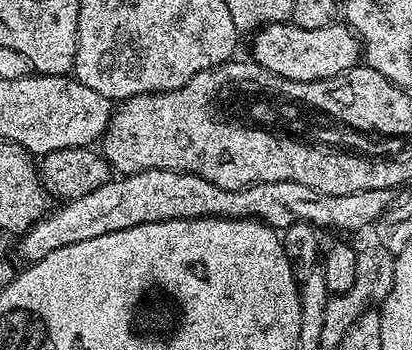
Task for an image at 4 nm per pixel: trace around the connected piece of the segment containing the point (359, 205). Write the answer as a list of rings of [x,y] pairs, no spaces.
[[[144,170],[114,177],[103,184],[103,188],[87,192],[87,196],[68,199],[58,210],[56,207],[36,222],[26,234],[20,235],[19,242],[24,261],[32,264],[55,252],[55,248],[95,240],[95,236],[123,232],[123,228],[135,228],[139,224],[192,218],[251,218],[278,232],[296,222],[310,222],[322,231],[361,230],[364,226],[372,227],[390,205],[391,194],[387,190],[331,196],[294,182],[255,182],[241,190],[224,190],[219,184],[211,184],[194,174]]]

